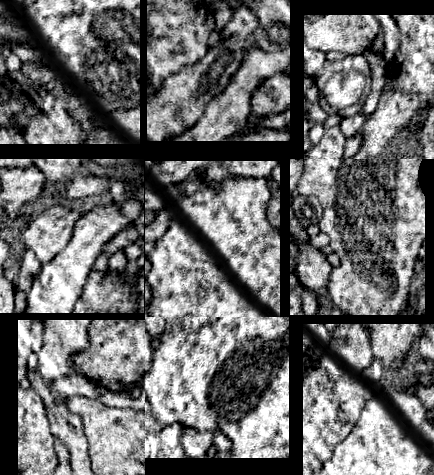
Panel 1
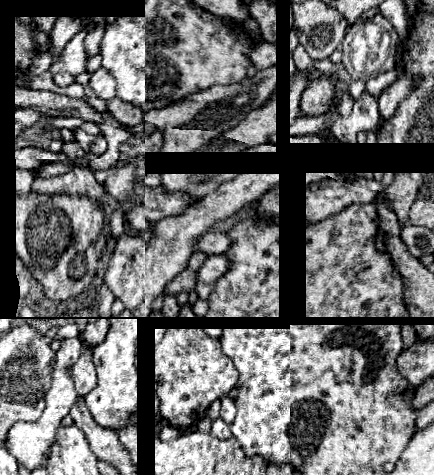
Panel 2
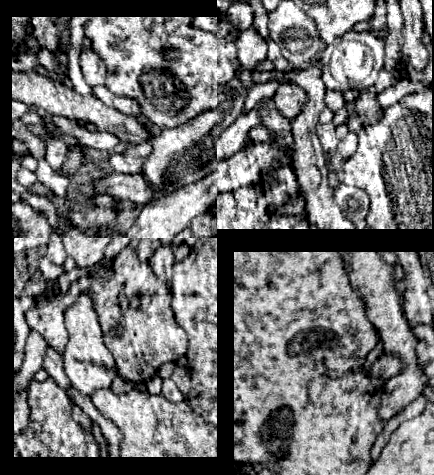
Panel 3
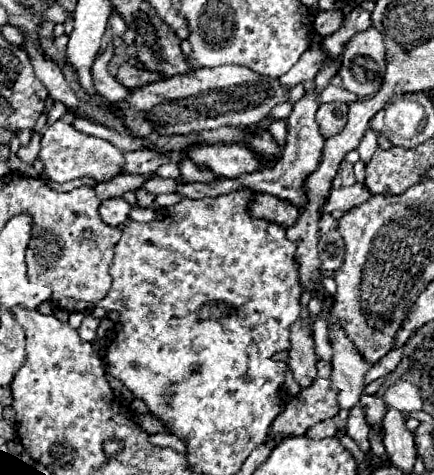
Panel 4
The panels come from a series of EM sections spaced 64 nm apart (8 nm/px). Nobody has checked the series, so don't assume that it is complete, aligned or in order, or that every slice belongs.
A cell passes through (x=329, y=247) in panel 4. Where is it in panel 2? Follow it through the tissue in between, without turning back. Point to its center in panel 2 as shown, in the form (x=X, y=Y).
(x=422, y=241)

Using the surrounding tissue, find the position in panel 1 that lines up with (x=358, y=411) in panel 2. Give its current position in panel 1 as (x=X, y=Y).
(x=313, y=382)

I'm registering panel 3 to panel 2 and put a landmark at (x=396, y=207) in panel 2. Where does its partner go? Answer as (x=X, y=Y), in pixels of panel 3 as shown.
(x=324, y=164)

